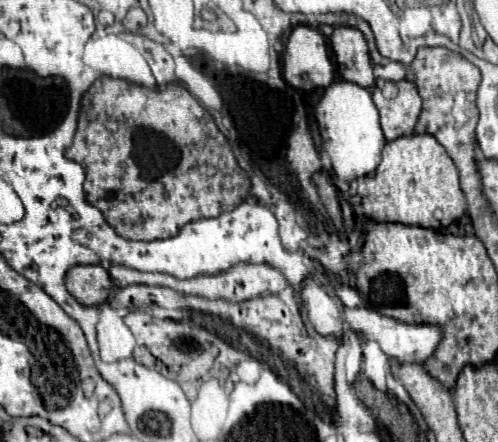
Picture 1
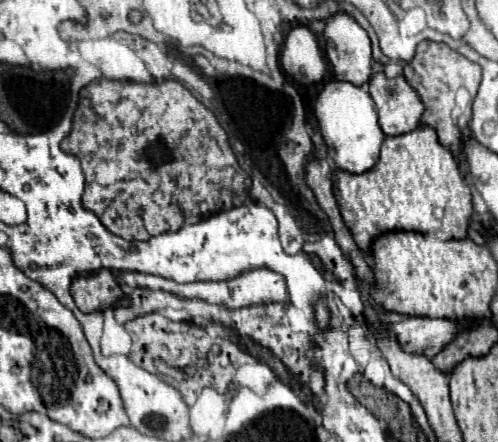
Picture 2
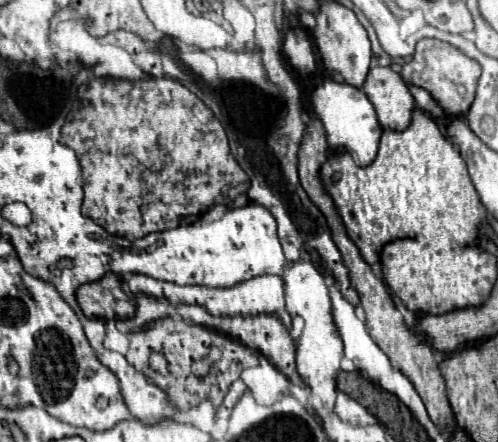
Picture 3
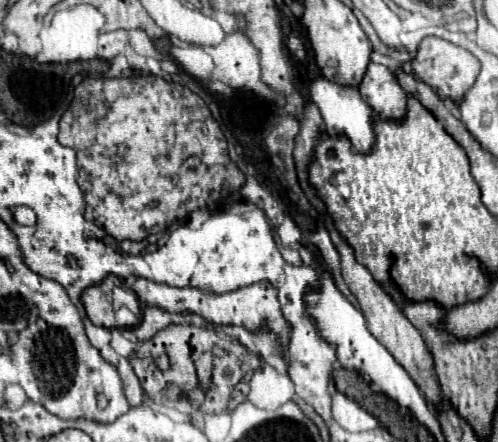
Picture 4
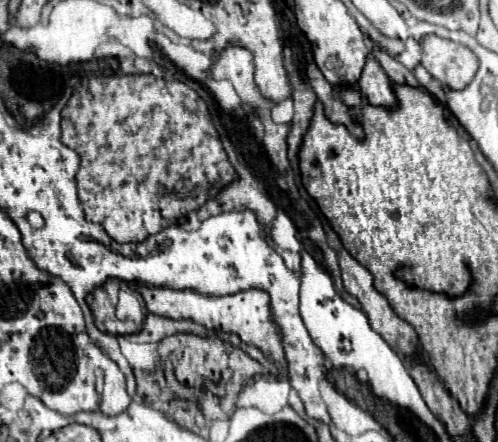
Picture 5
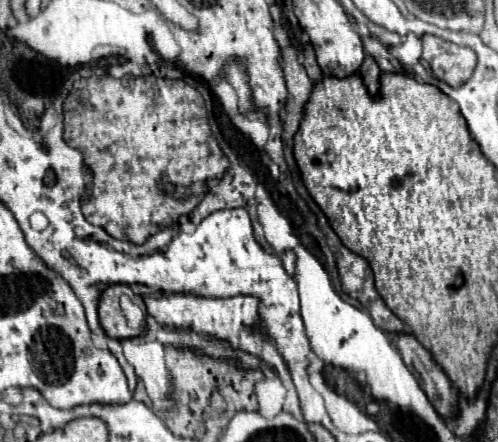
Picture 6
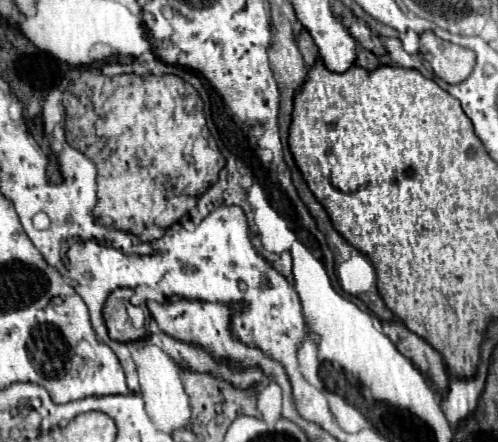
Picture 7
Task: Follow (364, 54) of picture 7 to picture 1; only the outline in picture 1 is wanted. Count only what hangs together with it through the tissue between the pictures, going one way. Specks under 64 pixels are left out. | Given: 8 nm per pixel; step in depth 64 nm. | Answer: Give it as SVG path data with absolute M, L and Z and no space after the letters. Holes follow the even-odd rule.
M376 80L372 98L374 98L374 104L378 106L380 124L382 124L386 140L392 142L396 138L410 136L422 110L418 88L412 82L402 80L396 84L398 94L394 98L386 98L382 94L382 86L384 86L384 80Z

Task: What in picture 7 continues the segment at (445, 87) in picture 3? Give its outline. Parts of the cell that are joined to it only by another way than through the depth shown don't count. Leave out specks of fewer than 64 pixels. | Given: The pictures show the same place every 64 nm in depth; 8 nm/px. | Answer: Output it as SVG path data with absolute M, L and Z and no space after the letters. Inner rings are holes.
M432 32L420 34L420 52L434 68L434 74L448 84L460 84L470 76L476 64L476 54L468 48L444 42Z

